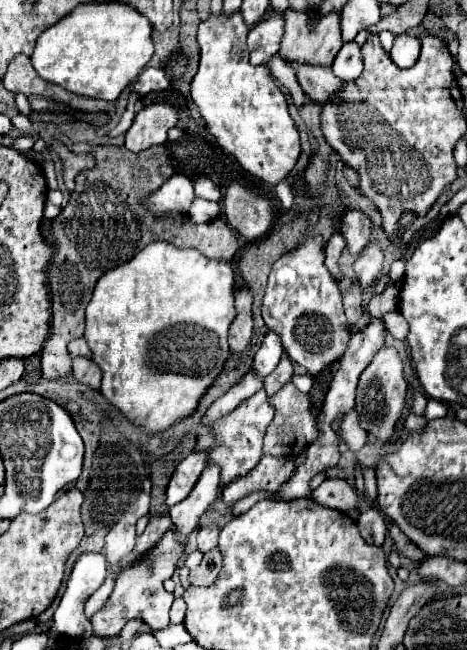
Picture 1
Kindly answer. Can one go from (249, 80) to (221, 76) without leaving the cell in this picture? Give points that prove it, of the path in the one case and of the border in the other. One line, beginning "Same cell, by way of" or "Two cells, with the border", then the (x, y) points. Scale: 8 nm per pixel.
Same cell, by way of (239, 83), (234, 67)

